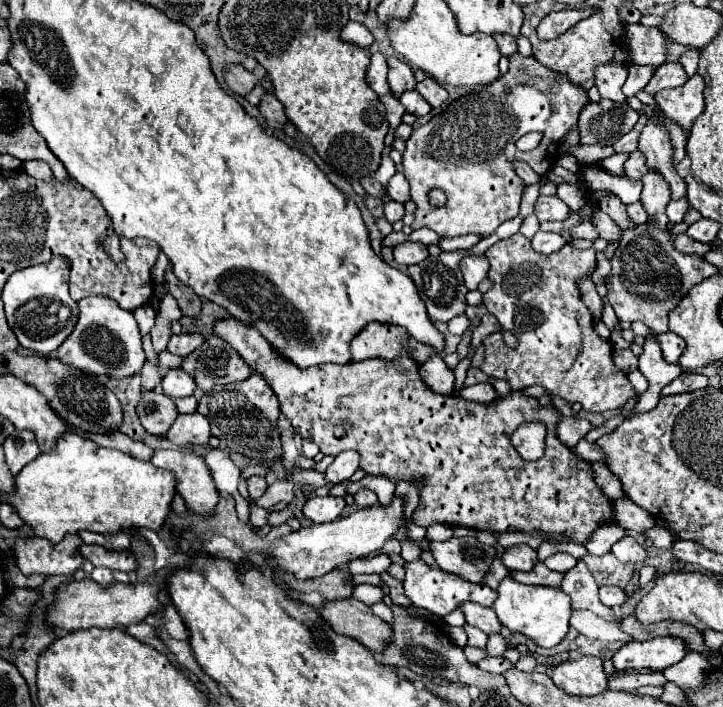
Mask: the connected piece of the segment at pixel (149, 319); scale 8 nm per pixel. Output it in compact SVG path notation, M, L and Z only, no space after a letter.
M145 304L145 306L137 308L137 310L133 310L133 314L137 316L137 322L141 322L141 334L143 336L149 334L151 328L153 328L153 324L155 324L155 310Z

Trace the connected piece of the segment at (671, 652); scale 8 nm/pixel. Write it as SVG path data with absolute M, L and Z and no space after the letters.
M665 636L647 642L629 642L613 654L613 666L619 672L625 670L665 670L685 656L685 644L681 638Z

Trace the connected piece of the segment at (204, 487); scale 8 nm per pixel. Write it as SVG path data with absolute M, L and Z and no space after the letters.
M183 448L153 452L151 464L163 470L171 470L175 476L175 488L183 496L185 504L195 512L213 512L219 492L213 484L209 468L201 456L195 456Z

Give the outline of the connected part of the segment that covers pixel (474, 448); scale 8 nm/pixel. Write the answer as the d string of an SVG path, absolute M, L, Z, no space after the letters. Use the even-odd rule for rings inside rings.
M233 318L215 320L213 334L231 344L249 366L265 376L279 398L285 418L303 438L313 440L323 454L335 452L333 456L337 456L345 450L355 450L361 454L361 468L367 474L385 474L393 482L421 480L421 504L413 514L413 520L421 526L441 522L499 534L531 530L551 534L567 532L571 534L573 542L581 544L599 524L605 524L611 518L611 500L593 482L591 466L555 438L559 412L553 406L541 408L537 398L511 392L507 398L477 404L463 398L441 396L423 384L417 362L405 354L395 360L371 358L347 364L321 364L301 370L293 362L283 360L277 352L273 352L269 342L255 328L249 328L247 324L241 324L241 320ZM527 422L543 422L547 426L545 454L535 462L523 460L511 444L511 434Z

